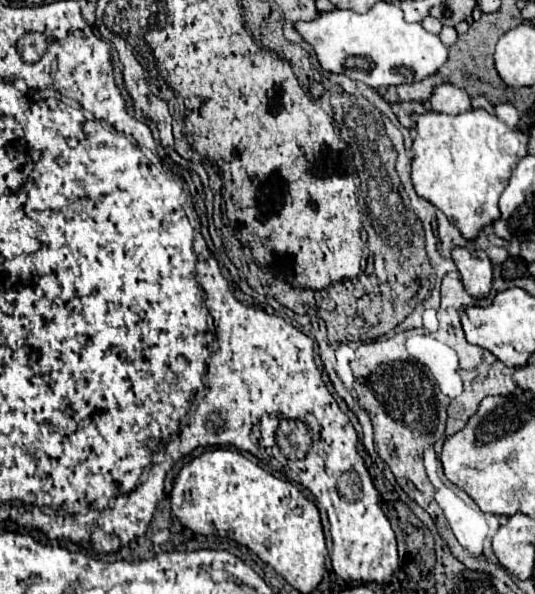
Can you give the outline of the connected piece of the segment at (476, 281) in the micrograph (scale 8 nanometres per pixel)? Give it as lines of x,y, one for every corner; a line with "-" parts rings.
455,248
453,260
461,274
461,282
465,290
473,298
485,298
491,288
493,280
493,264
483,250
469,250
469,248

